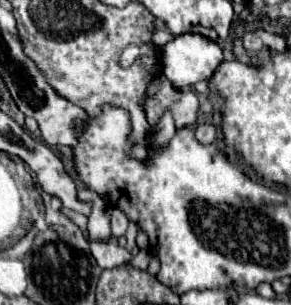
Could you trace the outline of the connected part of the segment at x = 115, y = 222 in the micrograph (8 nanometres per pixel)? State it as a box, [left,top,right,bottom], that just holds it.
[112,209,129,237]

